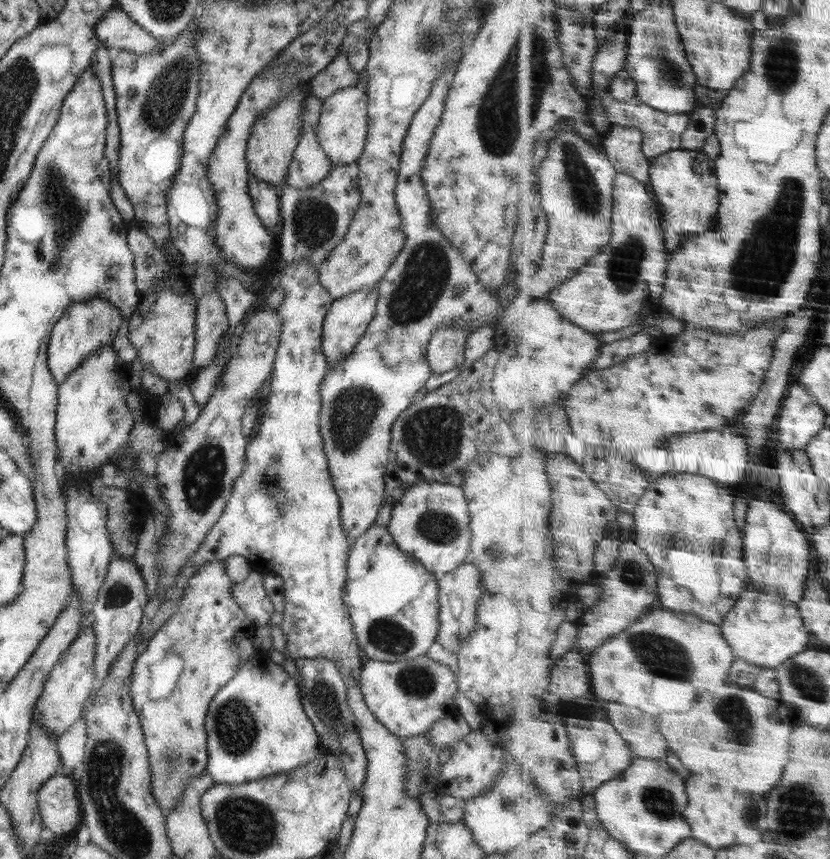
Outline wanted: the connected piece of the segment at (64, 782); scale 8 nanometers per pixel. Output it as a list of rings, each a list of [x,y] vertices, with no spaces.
[[[56,774],[43,782],[37,805],[43,826],[56,836],[77,832],[83,822],[77,787],[70,776]]]

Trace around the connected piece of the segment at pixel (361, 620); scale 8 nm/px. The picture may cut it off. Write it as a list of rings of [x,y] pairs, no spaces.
[[[374,524],[352,543],[351,548],[342,598],[349,606],[350,619],[356,635],[355,642],[364,658],[395,663],[426,655],[428,648],[436,642],[440,630],[437,575],[426,570],[410,554],[399,550],[385,526]]]

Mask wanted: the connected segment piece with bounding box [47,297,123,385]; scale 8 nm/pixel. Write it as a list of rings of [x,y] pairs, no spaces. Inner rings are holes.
[[[97,297],[95,300],[70,305],[55,322],[47,346],[48,368],[56,384],[62,384],[97,348],[111,344],[122,323],[123,318],[118,308]]]

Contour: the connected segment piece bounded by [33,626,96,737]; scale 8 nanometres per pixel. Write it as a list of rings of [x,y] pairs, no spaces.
[[[92,626],[81,630],[77,639],[62,653],[60,660],[52,667],[41,695],[36,701],[33,720],[39,720],[39,724],[43,724],[43,728],[55,736],[59,737],[82,718],[84,704],[96,688],[95,636]]]

